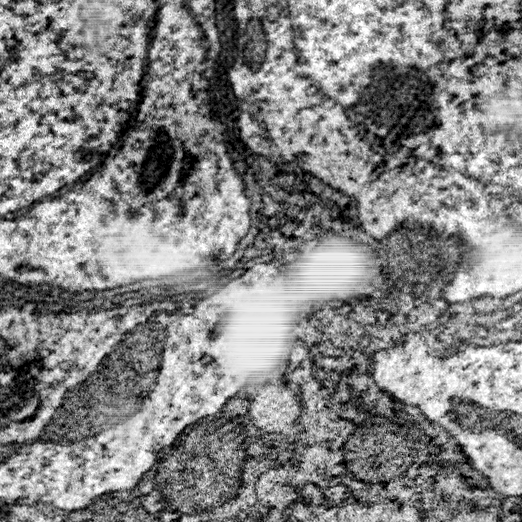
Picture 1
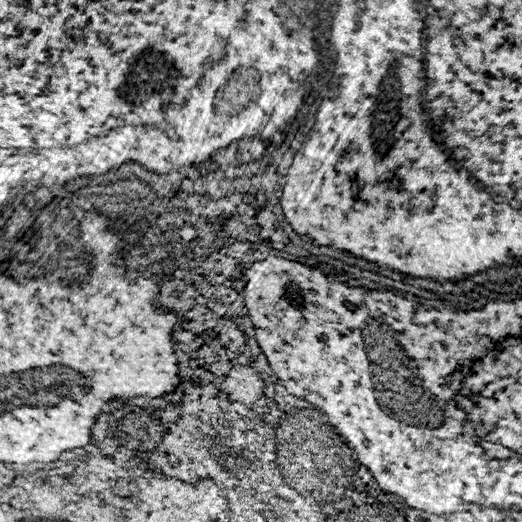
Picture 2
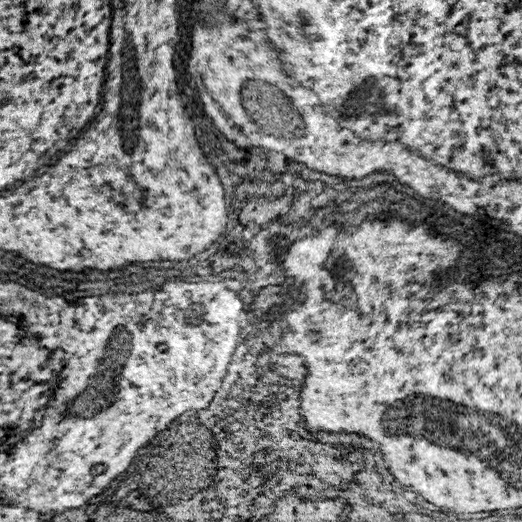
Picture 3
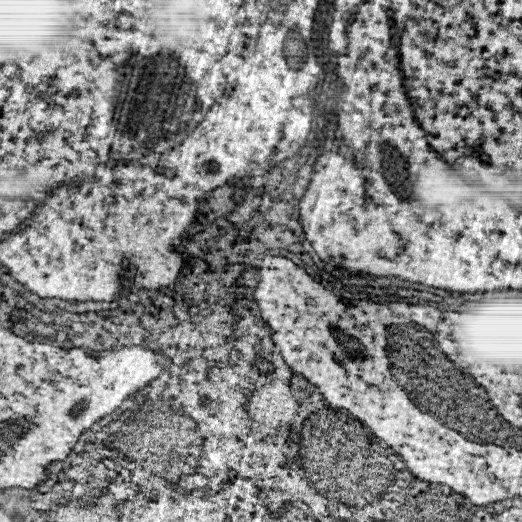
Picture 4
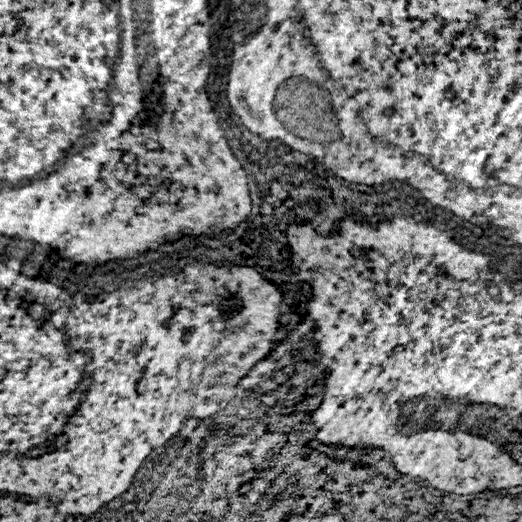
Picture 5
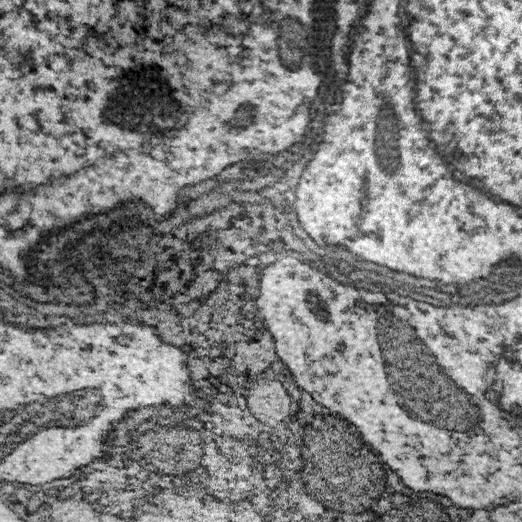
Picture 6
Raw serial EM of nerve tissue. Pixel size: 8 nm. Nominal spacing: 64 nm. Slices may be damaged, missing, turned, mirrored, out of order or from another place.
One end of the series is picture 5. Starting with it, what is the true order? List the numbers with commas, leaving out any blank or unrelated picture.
5, 3, 2, 6, 1, 4

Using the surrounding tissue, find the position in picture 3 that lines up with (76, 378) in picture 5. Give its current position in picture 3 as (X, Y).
(58, 373)

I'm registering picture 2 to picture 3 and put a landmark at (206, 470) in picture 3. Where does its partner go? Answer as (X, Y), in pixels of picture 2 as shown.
(290, 467)

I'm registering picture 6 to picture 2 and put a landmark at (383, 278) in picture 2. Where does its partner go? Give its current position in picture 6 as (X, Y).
(394, 276)

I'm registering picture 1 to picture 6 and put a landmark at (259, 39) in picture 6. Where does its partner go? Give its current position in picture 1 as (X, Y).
(284, 32)

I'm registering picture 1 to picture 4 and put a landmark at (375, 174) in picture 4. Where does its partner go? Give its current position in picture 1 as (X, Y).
(173, 178)

